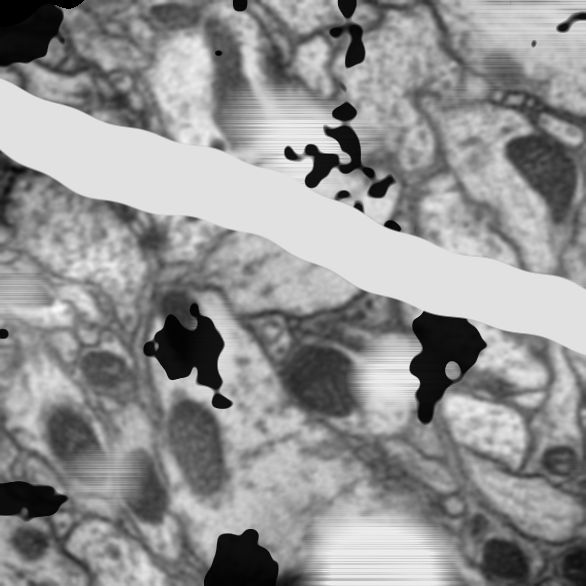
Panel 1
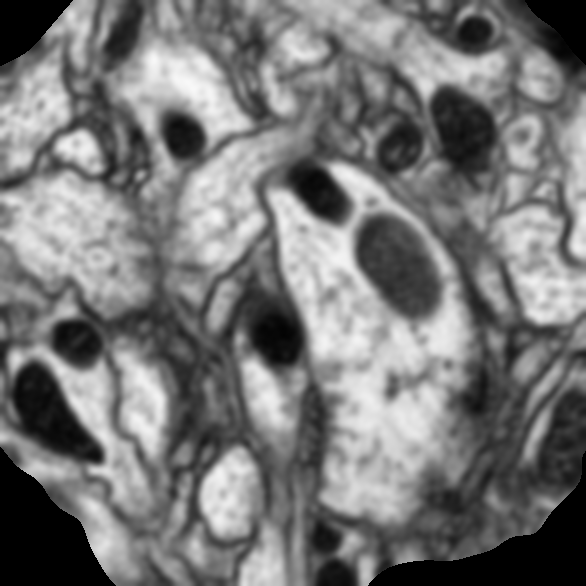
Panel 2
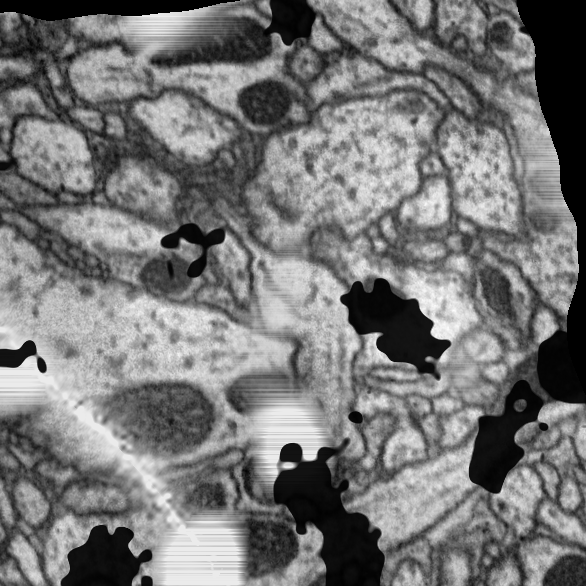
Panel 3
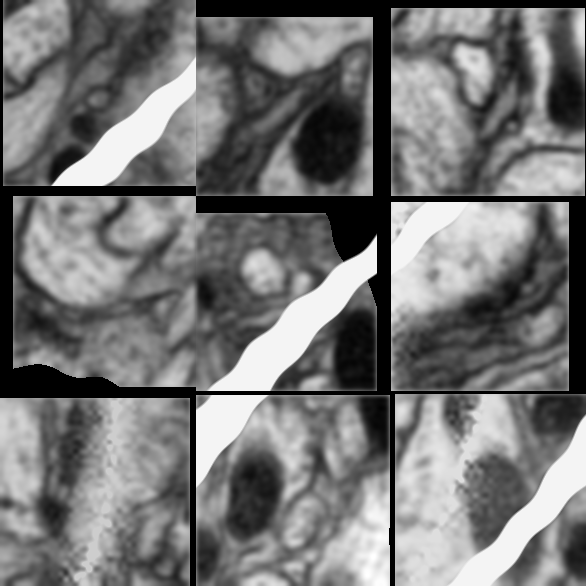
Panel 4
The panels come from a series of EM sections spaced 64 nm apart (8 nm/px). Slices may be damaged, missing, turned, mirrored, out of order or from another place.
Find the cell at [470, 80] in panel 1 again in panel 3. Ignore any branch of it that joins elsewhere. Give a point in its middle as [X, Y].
[303, 66]

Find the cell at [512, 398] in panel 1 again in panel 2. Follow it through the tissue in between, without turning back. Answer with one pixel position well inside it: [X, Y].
[180, 513]

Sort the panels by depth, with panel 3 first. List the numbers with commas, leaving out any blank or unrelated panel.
3, 2, 4, 1

